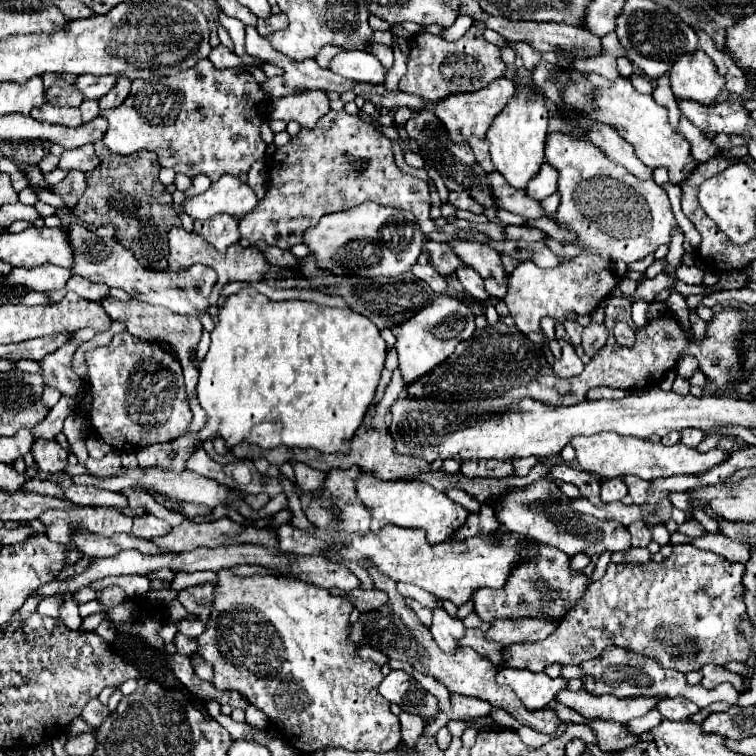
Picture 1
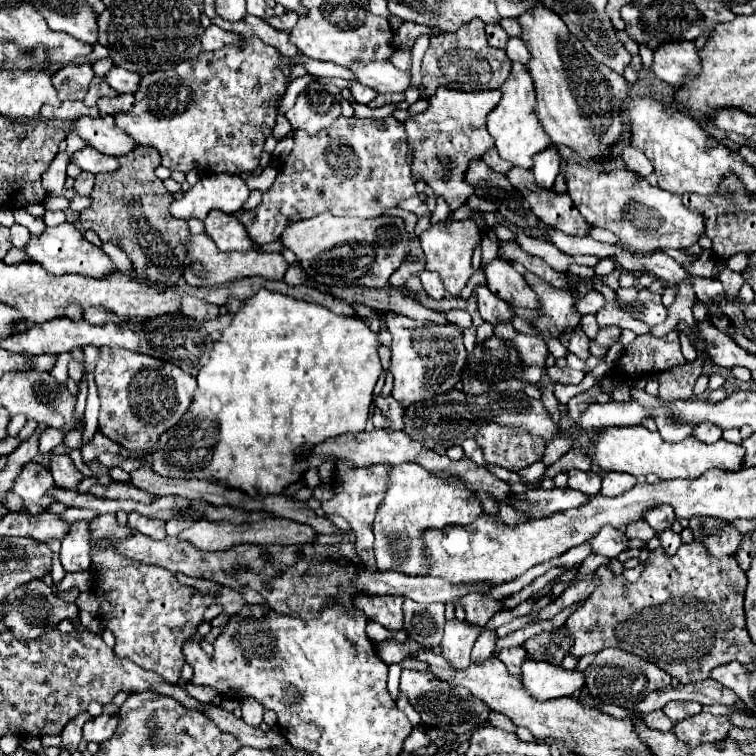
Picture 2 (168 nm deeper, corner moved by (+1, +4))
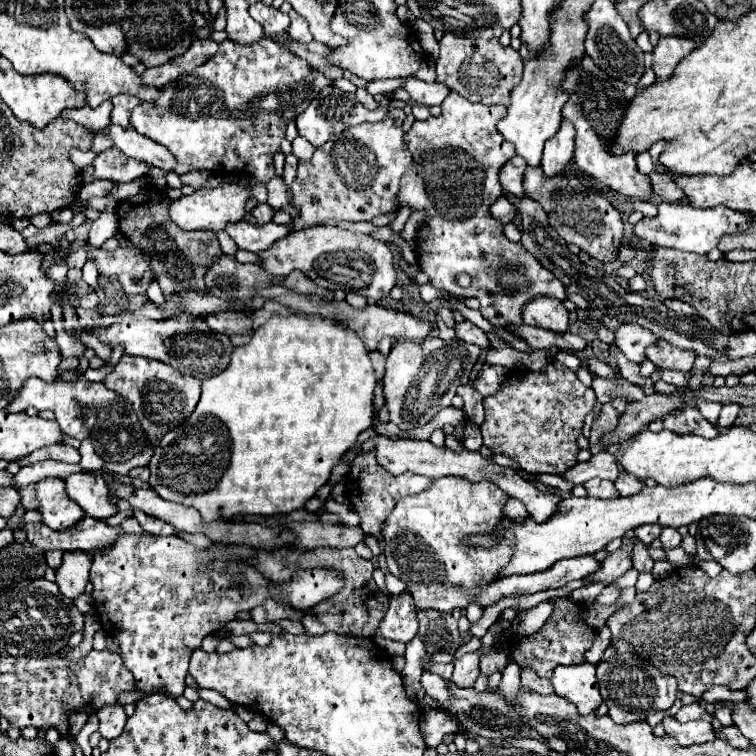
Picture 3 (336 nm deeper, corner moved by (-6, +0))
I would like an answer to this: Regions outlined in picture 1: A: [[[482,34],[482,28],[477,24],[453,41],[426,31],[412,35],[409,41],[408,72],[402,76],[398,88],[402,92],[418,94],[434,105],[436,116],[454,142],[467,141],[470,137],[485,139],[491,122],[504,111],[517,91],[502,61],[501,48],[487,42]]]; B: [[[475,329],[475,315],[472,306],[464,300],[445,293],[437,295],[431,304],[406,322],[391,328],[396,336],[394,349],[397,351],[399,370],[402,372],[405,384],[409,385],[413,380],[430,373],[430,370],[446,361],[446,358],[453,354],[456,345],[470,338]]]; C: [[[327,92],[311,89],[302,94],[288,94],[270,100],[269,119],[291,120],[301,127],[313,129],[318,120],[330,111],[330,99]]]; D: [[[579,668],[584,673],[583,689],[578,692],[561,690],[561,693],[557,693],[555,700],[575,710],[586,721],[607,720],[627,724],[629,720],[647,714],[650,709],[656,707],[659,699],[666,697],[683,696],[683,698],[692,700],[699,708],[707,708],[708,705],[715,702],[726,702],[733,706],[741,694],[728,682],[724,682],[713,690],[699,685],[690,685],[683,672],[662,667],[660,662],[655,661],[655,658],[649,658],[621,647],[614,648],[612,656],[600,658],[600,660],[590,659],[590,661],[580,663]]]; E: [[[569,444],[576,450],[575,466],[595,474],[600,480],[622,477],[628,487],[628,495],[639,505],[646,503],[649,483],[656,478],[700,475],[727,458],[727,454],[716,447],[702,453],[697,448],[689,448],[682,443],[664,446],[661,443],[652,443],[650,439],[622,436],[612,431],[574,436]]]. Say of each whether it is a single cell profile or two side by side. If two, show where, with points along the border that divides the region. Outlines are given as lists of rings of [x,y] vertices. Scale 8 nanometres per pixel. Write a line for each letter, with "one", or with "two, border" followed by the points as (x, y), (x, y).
A: two, border (508, 75), (493, 79), (487, 85), (475, 91), (453, 93), (433, 104)
B: one
C: one
D: two, border (583, 689), (585, 688), (595, 695), (611, 694), (615, 697), (650, 696), (658, 699)
E: two, border (622, 477), (630, 474), (649, 482)

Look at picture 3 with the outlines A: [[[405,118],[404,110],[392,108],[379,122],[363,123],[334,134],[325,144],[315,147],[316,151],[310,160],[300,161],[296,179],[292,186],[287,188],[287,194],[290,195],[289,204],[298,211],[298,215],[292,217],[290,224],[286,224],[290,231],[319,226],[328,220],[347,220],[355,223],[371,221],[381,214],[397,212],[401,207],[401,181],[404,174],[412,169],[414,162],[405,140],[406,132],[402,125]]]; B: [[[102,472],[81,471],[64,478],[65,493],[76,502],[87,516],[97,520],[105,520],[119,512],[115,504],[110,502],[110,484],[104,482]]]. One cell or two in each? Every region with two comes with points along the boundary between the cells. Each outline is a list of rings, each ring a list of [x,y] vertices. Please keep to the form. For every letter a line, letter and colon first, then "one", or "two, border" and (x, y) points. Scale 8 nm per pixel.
A: one
B: one

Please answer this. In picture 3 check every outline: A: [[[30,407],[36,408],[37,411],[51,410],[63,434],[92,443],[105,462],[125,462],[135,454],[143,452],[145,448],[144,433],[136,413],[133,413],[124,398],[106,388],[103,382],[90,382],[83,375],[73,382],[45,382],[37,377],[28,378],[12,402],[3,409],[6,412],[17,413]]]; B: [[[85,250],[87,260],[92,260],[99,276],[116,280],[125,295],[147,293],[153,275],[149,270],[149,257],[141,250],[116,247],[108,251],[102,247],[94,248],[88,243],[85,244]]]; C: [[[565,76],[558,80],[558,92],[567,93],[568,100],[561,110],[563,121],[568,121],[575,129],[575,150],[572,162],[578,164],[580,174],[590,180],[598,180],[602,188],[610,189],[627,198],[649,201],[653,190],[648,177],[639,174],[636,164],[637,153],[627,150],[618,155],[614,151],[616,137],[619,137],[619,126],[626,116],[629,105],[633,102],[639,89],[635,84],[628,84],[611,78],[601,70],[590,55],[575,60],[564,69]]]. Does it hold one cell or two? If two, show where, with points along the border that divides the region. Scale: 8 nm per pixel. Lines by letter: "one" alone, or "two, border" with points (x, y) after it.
A: one
B: one
C: one

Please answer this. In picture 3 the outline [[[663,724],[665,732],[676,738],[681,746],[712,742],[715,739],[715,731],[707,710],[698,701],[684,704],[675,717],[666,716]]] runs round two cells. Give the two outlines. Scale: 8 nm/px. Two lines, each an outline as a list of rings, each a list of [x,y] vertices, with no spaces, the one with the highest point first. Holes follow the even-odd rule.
[[[696,701],[691,704],[684,704],[676,712],[675,718],[678,722],[687,723],[695,720],[705,720],[705,718],[708,718],[708,714],[707,710]]]
[[[666,716],[663,724],[665,732],[676,738],[681,746],[712,742],[715,739],[715,731],[712,728],[710,718],[681,723],[675,717]]]

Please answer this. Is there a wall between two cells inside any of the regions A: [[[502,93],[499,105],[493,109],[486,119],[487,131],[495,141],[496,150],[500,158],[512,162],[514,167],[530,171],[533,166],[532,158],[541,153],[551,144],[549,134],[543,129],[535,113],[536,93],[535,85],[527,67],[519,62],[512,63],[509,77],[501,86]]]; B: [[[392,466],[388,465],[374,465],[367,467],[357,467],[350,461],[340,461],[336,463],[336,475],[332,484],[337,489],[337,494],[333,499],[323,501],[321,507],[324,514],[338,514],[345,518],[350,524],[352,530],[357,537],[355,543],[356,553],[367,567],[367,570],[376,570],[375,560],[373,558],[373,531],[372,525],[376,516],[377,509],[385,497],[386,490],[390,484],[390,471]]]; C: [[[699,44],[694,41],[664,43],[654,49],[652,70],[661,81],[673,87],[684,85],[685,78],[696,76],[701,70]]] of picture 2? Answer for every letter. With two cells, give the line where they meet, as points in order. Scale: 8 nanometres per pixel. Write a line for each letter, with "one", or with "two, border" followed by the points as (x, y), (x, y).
A: one
B: one
C: one

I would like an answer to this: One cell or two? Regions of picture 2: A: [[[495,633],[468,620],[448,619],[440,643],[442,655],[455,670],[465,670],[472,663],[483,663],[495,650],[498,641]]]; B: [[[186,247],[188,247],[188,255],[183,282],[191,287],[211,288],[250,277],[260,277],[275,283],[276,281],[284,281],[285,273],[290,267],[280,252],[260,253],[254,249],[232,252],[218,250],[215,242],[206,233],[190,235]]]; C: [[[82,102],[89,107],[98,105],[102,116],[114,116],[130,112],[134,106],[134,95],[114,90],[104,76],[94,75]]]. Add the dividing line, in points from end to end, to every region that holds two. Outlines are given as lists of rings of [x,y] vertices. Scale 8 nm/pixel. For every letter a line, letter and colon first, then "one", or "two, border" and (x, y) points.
A: two, border (482, 629), (471, 648), (469, 655), (471, 663)
B: one
C: two, border (121, 94), (113, 97), (102, 96), (96, 104)

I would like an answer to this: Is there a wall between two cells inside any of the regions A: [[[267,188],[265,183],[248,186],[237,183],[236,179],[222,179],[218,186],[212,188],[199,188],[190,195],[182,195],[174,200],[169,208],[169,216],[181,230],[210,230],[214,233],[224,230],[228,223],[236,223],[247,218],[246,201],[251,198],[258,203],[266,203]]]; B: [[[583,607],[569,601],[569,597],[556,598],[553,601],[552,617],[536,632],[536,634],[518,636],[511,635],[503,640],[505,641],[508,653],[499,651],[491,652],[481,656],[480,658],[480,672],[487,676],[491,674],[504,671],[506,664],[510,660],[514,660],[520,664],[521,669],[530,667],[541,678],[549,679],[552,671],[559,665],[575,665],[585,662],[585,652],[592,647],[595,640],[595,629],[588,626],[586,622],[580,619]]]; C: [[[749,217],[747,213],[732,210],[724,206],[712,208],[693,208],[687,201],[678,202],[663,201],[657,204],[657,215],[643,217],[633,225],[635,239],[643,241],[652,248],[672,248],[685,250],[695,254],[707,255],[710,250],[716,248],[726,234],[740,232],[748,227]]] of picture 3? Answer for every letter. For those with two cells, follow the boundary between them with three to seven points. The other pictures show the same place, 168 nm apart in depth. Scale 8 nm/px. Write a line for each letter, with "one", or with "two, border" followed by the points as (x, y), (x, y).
A: one
B: one
C: one

